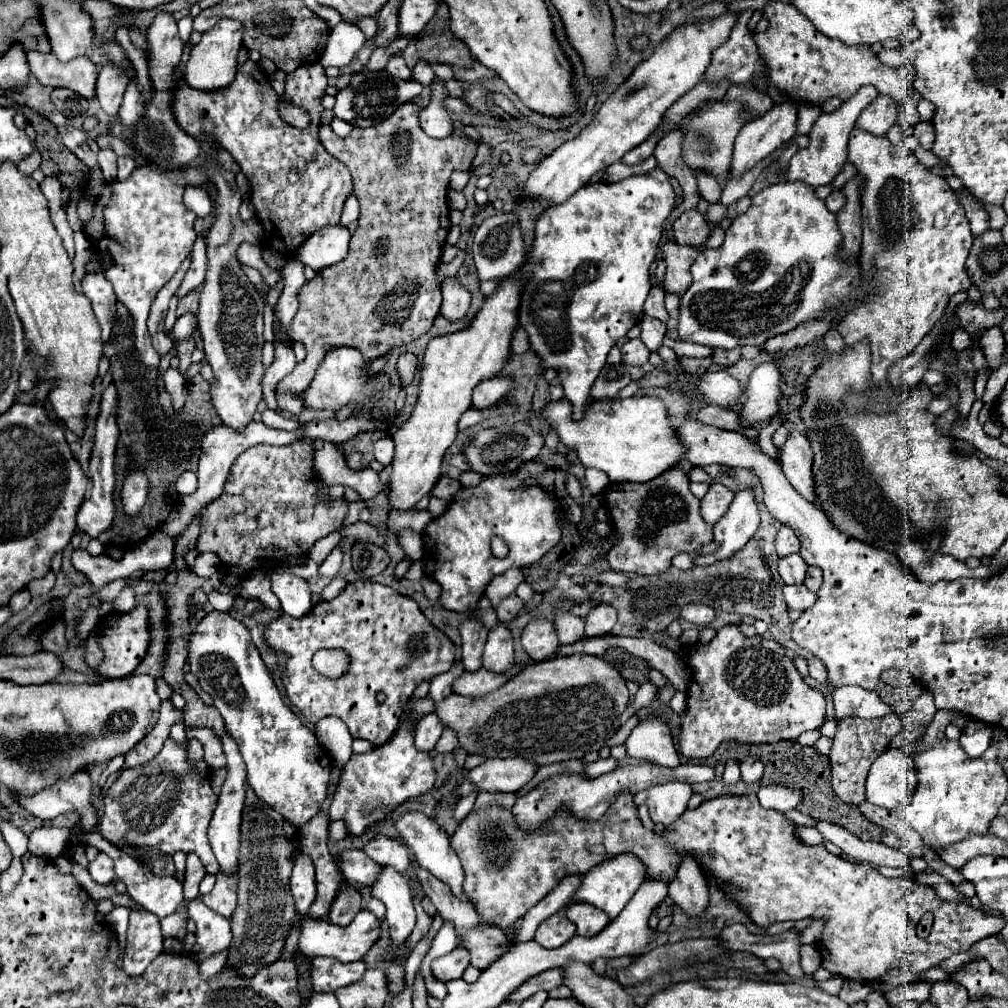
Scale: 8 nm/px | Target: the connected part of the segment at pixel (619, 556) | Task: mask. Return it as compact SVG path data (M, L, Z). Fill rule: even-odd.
M677 467L671 469L669 473L663 473L657 477L657 481L649 483L619 483L611 485L613 493L605 493L607 499L607 509L613 517L615 529L623 535L617 545L611 547L611 551L605 555L613 571L623 571L623 573L639 573L639 575L653 575L653 573L663 573L671 567L671 559L677 553L695 553L703 545L711 543L713 539L713 527L703 521L699 513L699 499L689 491L689 477Z

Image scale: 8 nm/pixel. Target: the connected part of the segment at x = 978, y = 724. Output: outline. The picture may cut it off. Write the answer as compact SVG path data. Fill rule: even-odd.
M969 721L963 727L963 735L959 737L961 747L969 757L979 757L991 743L991 725L985 725L983 721Z

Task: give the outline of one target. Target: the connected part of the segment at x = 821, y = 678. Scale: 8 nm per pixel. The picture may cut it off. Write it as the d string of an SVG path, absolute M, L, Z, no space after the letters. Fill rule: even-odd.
M811 657L807 663L809 663L809 675L811 675L813 679L817 679L819 683L827 683L825 663L823 663L821 659L817 659L817 657Z

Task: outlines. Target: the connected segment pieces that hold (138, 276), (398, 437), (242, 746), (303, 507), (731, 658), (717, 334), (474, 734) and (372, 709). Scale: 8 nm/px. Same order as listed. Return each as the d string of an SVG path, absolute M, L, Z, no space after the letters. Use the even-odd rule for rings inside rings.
M103 134L96 141L101 149L111 149L117 156L128 155L134 160L141 160L129 179L111 181L103 187L93 207L93 217L89 223L85 223L83 231L99 255L109 255L113 265L107 267L103 275L113 283L117 299L129 309L133 317L135 347L141 361L149 367L157 367L159 353L151 345L147 317L159 289L175 275L197 239L193 231L195 215L185 209L183 191L189 185L202 186L205 171L194 166L159 171L153 163L145 161L135 151L129 140Z
M515 271L497 287L497 291L485 297L469 327L457 333L433 337L429 341L421 359L421 381L415 411L405 425L393 433L395 455L387 481L387 495L393 511L413 509L421 497L433 489L435 481L441 477L443 455L455 441L457 421L471 407L473 389L481 381L497 377L507 365L511 355L511 339L519 327L517 309L525 283L527 275Z
M207 613L203 621L197 623L197 633L193 633L189 639L187 661L191 673L197 675L203 691L211 693L213 705L223 715L229 735L237 741L241 757L247 765L247 783L253 787L255 795L271 809L281 813L285 819L289 819L297 827L303 827L305 821L309 821L321 811L329 787L332 761L317 743L315 733L285 705L273 677L269 675L257 647L251 641L249 629L241 621L233 619L229 613Z
M295 441L285 447L257 445L243 451L231 467L223 493L217 501L209 503L203 509L201 535L197 541L197 551L215 553L223 563L223 573L233 573L245 577L257 569L255 561L283 561L287 557L307 557L315 541L323 539L327 533L341 531L347 515L347 499L329 499L325 497L327 485L317 479L313 473L313 441Z
M725 625L717 631L715 639L707 645L691 645L689 647L689 665L695 669L695 675L693 675L693 681L695 685L689 685L689 691L687 691L687 709L685 713L681 715L681 723L683 723L683 731L679 735L679 749L681 753L687 757L687 759L707 759L715 753L715 749L719 747L719 743L727 741L727 739L735 739L739 743L773 743L773 741L779 741L779 739L797 739L801 733L805 731L813 731L813 729L819 729L825 721L825 695L819 691L819 689L813 689L809 687L803 677L799 675L799 671L795 669L793 665L793 659L787 657L785 649L777 643L777 641L771 641L771 639L765 639L765 637L745 637L737 625Z
M785 181L763 189L751 199L749 211L733 219L723 245L717 249L705 249L693 263L693 283L679 309L681 339L721 349L743 345L761 347L775 335L825 317L829 309L841 307L845 301L879 293L879 287L873 289L873 279L877 277L865 273L859 261L845 261L839 257L841 243L843 237L835 213L825 207L825 201L817 199L813 187L801 181Z
M569 655L555 657L541 663L527 665L521 673L511 677L503 687L485 697L449 695L435 705L445 727L457 731L459 745L469 755L485 757L523 757L533 759L537 765L557 763L565 759L581 759L589 751L599 751L615 735L619 717L627 709L629 691L627 681L613 661L593 655Z
M357 579L357 581L349 583L347 589L337 599L317 603L305 617L299 617L299 619L289 617L289 615L277 617L265 629L263 637L265 637L265 643L275 653L285 655L287 663L285 663L281 681L283 681L283 687L285 687L285 693L287 693L291 705L295 705L301 711L301 715L307 723L317 723L323 717L335 715L341 721L345 721L353 739L367 739L375 747L387 743L393 737L393 733L401 721L403 707L411 699L417 685L423 679L431 679L439 673L449 671L455 663L455 645L449 641L447 635L443 635L439 629L435 629L429 623L429 619L421 613L421 609L417 607L415 601L411 597L405 597L405 595L397 593L395 589L375 583L371 579ZM319 649L343 649L349 657L347 673L343 677L339 677L337 681L315 673L315 669L311 665L311 657ZM379 691L383 691L387 695L385 703L375 701L375 695Z

